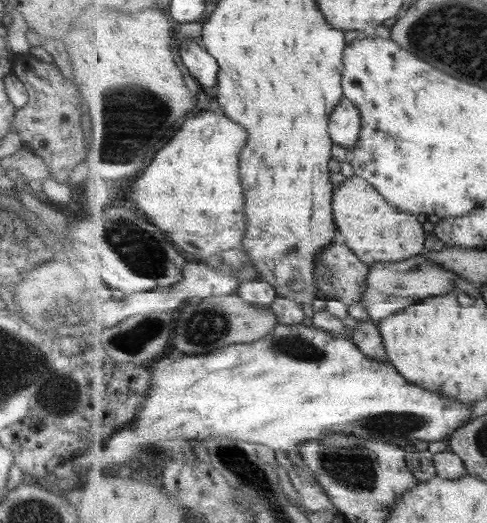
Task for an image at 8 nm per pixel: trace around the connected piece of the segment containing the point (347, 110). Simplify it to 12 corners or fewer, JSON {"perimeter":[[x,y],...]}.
{"perimeter":[[345,97],[333,113],[334,142],[350,152],[364,131],[361,109]]}

